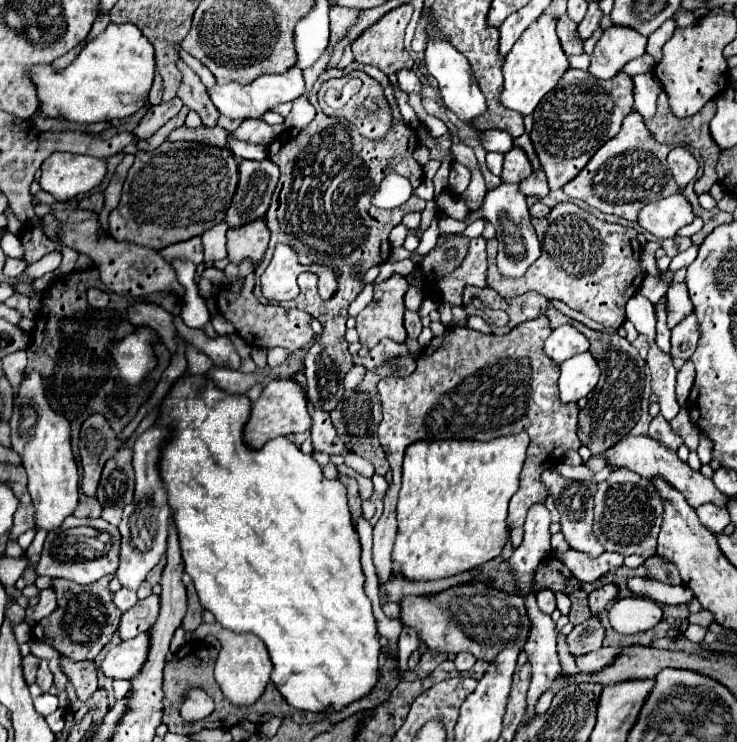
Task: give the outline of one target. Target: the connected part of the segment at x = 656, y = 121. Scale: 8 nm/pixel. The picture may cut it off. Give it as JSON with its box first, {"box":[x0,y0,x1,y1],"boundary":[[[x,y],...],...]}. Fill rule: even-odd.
{"box":[645,93,721,195],"boundary":[[[661,93],[657,97],[657,113],[645,121],[645,127],[649,129],[649,133],[653,133],[653,139],[657,143],[667,143],[667,145],[691,145],[693,149],[699,149],[699,153],[703,155],[703,161],[705,161],[705,175],[699,179],[699,185],[695,185],[695,193],[701,195],[705,191],[711,189],[711,185],[717,183],[717,173],[715,173],[715,165],[717,165],[717,159],[719,159],[719,153],[721,149],[717,147],[717,143],[711,139],[709,135],[709,121],[715,117],[717,113],[717,107],[715,107],[715,101],[709,101],[709,105],[705,105],[705,109],[701,109],[701,113],[695,113],[693,117],[685,117],[685,119],[679,119],[671,113],[669,109],[669,103],[667,103],[667,95]]]}

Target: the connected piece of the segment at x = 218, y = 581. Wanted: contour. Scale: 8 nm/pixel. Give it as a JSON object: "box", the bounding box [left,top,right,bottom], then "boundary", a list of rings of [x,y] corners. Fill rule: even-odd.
{"box":[161,377,379,713],"boundary":[[[181,377],[165,397],[161,405],[161,425],[171,427],[173,437],[165,443],[163,455],[161,455],[161,477],[163,483],[167,485],[169,493],[169,507],[173,509],[173,521],[179,531],[179,541],[181,541],[181,551],[183,551],[183,561],[185,561],[185,571],[191,575],[193,585],[197,589],[199,601],[203,609],[211,611],[217,619],[217,623],[225,629],[231,629],[235,633],[257,633],[257,637],[265,643],[271,663],[273,663],[273,673],[271,681],[275,683],[277,691],[283,695],[283,699],[301,711],[313,711],[313,713],[325,713],[329,709],[341,711],[353,701],[359,701],[361,697],[369,695],[377,681],[379,681],[379,635],[377,635],[377,621],[371,611],[371,601],[363,591],[365,585],[365,575],[361,569],[361,545],[359,545],[359,535],[355,531],[351,511],[347,505],[345,497],[345,487],[339,481],[327,481],[321,473],[319,463],[311,457],[301,453],[289,439],[277,437],[271,439],[269,443],[263,445],[263,449],[255,451],[249,449],[243,441],[243,427],[249,419],[251,411],[251,401],[245,395],[229,395],[213,387],[211,383],[205,381],[205,377]]]}

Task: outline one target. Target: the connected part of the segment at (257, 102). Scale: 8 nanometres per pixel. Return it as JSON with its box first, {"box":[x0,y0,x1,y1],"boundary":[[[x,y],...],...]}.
{"box":[207,67,305,119],"boundary":[[[291,67],[289,71],[275,75],[273,81],[253,81],[249,85],[239,85],[239,83],[227,83],[227,85],[213,85],[207,89],[213,105],[219,109],[221,115],[227,115],[231,119],[261,119],[261,115],[271,109],[281,105],[283,101],[295,101],[299,95],[305,93],[305,81],[301,75],[301,69]]]}

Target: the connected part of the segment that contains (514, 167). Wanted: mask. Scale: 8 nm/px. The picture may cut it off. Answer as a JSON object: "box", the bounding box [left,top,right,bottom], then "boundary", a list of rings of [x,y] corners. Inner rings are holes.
{"box":[501,147,531,183],"boundary":[[[513,147],[509,153],[505,153],[505,163],[501,173],[503,183],[521,183],[525,177],[529,177],[529,173],[531,173],[531,165],[523,149]]]}

